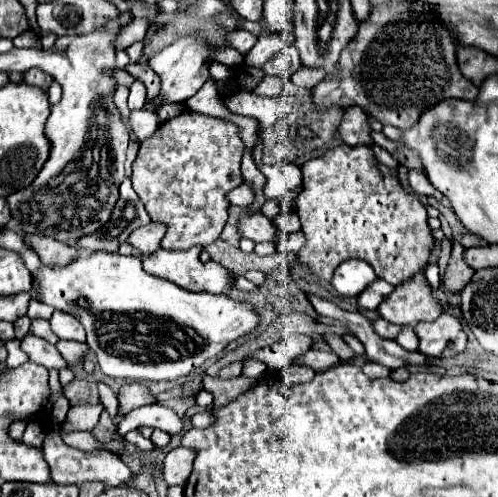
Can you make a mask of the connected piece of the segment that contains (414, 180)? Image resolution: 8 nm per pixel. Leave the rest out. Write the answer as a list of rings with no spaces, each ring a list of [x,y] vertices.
[[[409,171],[409,185],[415,193],[419,195],[431,195],[431,197],[437,197],[437,199],[443,199],[443,195],[429,183],[425,171]]]

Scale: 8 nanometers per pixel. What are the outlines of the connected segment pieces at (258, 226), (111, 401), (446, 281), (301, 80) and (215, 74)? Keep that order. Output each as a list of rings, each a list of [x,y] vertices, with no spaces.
[[[251,213],[251,215],[243,217],[239,229],[241,229],[243,237],[253,239],[255,243],[257,241],[273,241],[279,245],[287,239],[287,235],[271,219],[263,217],[261,213]]]
[[[103,382],[98,383],[100,402],[108,411],[111,418],[115,418],[118,412],[118,400],[109,386]]]
[[[453,243],[453,251],[451,251],[451,257],[449,257],[449,263],[447,263],[447,269],[445,269],[445,275],[441,279],[441,283],[445,285],[447,291],[461,291],[473,277],[473,269],[463,261],[463,245],[459,243]]]
[[[301,67],[301,69],[293,75],[291,83],[297,85],[297,87],[307,87],[307,89],[311,89],[311,87],[315,87],[319,81],[323,81],[323,77],[325,77],[323,69],[307,69],[307,67]]]
[[[216,61],[209,65],[209,72],[211,78],[215,81],[224,81],[226,79],[230,79],[233,76],[232,70],[229,66]]]

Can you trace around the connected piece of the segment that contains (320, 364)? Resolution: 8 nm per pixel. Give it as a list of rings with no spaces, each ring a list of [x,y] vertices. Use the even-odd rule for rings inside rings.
[[[311,349],[311,351],[299,355],[297,359],[291,361],[291,365],[307,365],[307,367],[311,367],[315,373],[319,373],[323,369],[329,369],[329,367],[333,367],[337,363],[339,363],[339,357],[333,351],[317,351],[317,349]]]

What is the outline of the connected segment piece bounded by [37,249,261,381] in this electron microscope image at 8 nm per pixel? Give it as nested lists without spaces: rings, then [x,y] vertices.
[[[118,249],[115,253],[95,251],[91,257],[65,267],[43,265],[37,279],[43,301],[81,321],[101,371],[119,379],[165,381],[183,377],[261,323],[261,315],[251,303],[235,301],[223,293],[185,291],[145,273],[141,259],[123,257]]]

